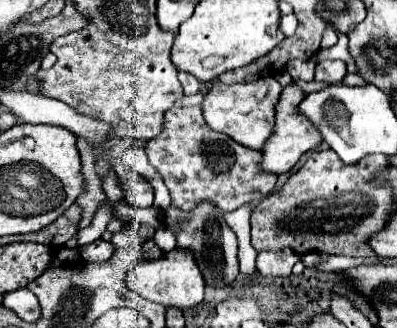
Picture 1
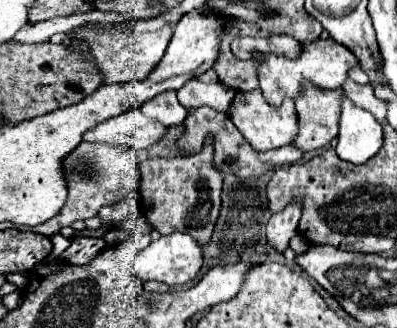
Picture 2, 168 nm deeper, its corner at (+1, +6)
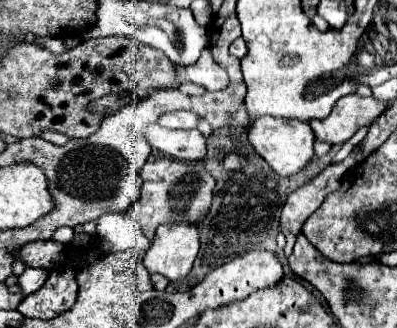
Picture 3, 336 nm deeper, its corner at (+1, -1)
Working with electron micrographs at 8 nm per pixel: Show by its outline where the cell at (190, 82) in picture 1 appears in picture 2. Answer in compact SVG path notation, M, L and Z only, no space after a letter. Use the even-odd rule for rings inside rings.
M188 80L178 90L178 100L186 108L198 108L198 106L210 106L218 112L226 112L228 104L236 92L226 88L224 84L204 84L200 80Z

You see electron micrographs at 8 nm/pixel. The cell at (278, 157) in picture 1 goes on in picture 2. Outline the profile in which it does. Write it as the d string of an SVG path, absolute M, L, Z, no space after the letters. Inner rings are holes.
M302 88L302 96L294 100L298 116L298 136L294 138L294 148L302 152L318 150L338 134L338 116L342 90L322 92L322 88Z

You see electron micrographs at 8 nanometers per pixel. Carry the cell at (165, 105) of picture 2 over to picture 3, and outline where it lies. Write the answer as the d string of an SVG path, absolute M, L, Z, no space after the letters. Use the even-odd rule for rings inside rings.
M166 113L160 117L160 125L168 129L194 129L198 127L200 117L194 113Z

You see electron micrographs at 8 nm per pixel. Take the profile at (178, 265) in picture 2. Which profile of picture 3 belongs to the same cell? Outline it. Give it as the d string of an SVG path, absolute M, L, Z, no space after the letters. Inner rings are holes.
M162 223L144 255L144 265L150 273L160 273L168 281L178 281L190 273L198 249L198 223Z

